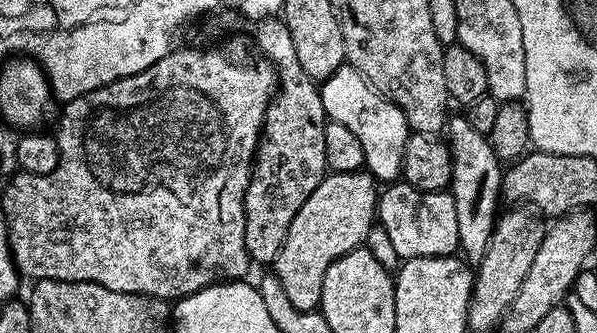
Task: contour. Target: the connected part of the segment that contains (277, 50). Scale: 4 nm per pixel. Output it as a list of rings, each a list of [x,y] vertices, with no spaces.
[[[277,17],[265,19],[255,32],[261,57],[274,65],[278,84],[258,139],[254,170],[246,189],[246,250],[255,263],[273,263],[288,236],[292,216],[300,212],[304,200],[322,183],[328,173],[324,156],[324,132],[328,121],[319,83],[304,72],[292,44],[292,32]]]

